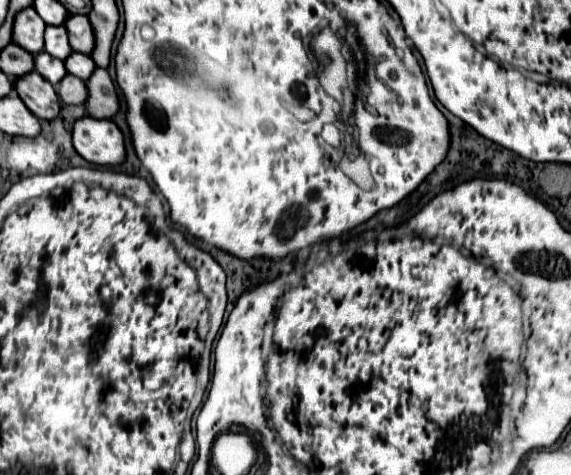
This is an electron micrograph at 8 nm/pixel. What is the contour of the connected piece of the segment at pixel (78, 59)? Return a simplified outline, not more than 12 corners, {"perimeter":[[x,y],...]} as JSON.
{"perimeter":[[71,53],[65,67],[71,75],[87,81],[97,69],[83,53]]}

